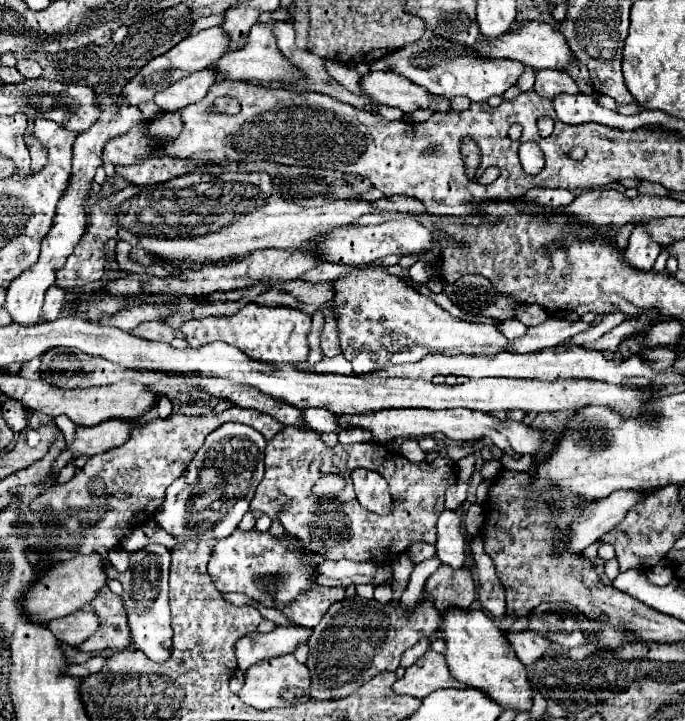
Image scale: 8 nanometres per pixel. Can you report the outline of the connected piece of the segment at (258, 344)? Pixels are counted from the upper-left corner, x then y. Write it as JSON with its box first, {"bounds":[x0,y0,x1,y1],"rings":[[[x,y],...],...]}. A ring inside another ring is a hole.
{"bounds":[180,304,312,364],"rings":[[[246,304],[232,316],[208,316],[204,320],[196,320],[196,318],[188,320],[180,330],[186,334],[186,340],[192,348],[220,340],[240,348],[246,356],[254,360],[294,364],[294,362],[304,362],[308,358],[310,328],[312,328],[312,316],[308,316],[306,312],[300,312],[298,308]]]}

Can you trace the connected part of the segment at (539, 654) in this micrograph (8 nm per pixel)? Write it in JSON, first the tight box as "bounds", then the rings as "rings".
{"bounds":[506,632,554,666],"rings":[[[512,632],[506,636],[508,636],[508,642],[512,644],[518,660],[524,666],[530,666],[536,660],[554,654],[552,642],[548,642],[544,636],[540,636],[536,632]]]}

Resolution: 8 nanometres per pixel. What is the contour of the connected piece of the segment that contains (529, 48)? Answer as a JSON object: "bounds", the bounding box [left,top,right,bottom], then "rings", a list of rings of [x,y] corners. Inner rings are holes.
{"bounds":[474,22,574,70],"rings":[[[520,22],[508,36],[500,36],[496,44],[484,44],[484,40],[474,44],[474,50],[478,54],[484,54],[486,58],[510,58],[518,60],[524,66],[530,66],[534,70],[564,70],[574,62],[574,56],[568,48],[568,42],[564,40],[564,34],[558,32],[558,28],[544,24],[544,22]]]}

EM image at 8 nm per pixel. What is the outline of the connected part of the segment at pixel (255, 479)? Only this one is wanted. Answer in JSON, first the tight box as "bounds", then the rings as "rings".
{"bounds":[156,424,266,542],"rings":[[[222,424],[206,436],[192,464],[168,488],[164,504],[156,510],[156,522],[180,542],[192,538],[224,538],[248,512],[254,492],[264,476],[266,438],[246,424]]]}

